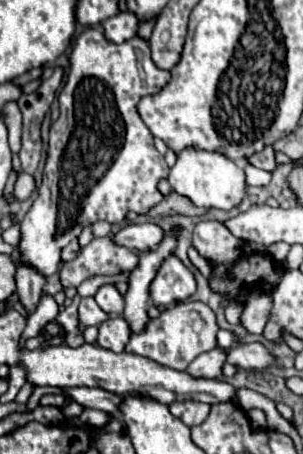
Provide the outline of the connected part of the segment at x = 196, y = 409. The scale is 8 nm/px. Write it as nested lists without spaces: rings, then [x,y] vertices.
[[[184,400],[184,402],[172,402],[170,412],[180,418],[186,426],[196,426],[202,424],[202,420],[206,420],[206,416],[210,414],[210,406],[202,404],[202,402],[192,402],[192,400]]]

